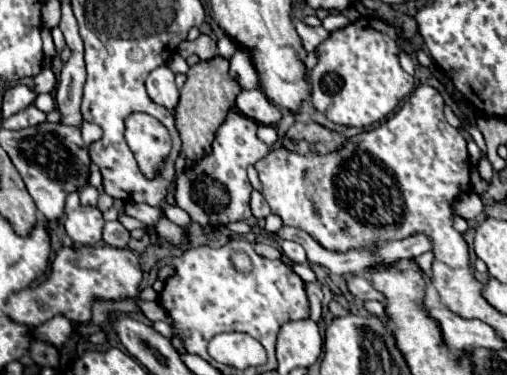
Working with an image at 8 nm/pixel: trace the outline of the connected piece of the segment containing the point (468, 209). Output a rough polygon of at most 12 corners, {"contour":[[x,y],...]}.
{"contour":[[473,190],[459,194],[455,214],[473,220],[485,210]]}

